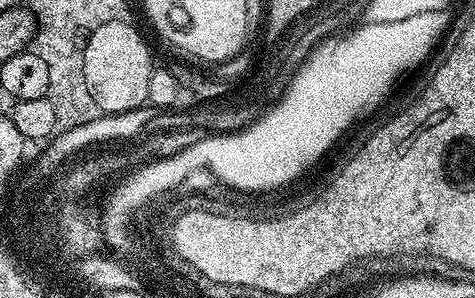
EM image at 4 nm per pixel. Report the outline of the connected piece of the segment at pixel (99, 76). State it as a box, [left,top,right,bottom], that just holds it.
[83,18,155,114]

